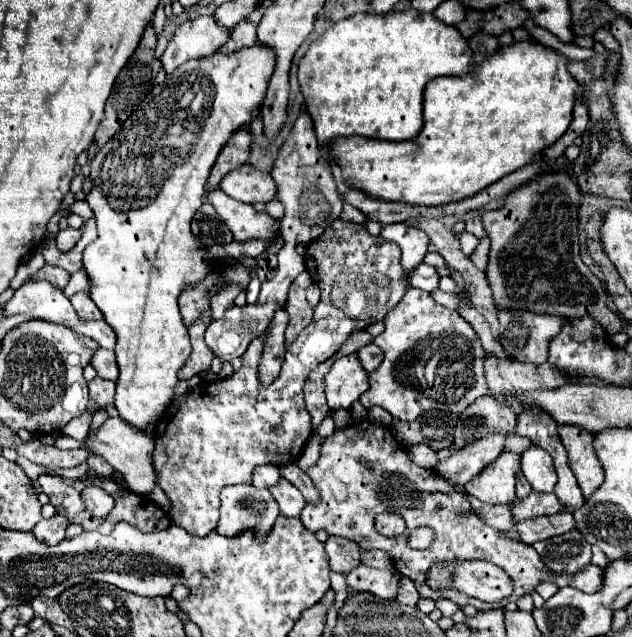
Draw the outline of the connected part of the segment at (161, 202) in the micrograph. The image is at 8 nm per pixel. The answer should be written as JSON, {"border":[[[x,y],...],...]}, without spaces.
{"border":[[[260,44],[234,54],[214,54],[178,66],[172,76],[166,76],[162,86],[152,90],[148,100],[132,112],[118,134],[90,162],[92,188],[86,200],[98,224],[98,238],[86,248],[82,262],[92,282],[90,298],[118,336],[116,362],[120,376],[114,406],[120,418],[140,432],[152,434],[156,420],[172,400],[190,390],[188,382],[178,380],[178,370],[190,356],[188,332],[178,312],[178,294],[186,284],[194,284],[210,272],[210,256],[204,252],[202,242],[192,236],[190,220],[202,206],[204,186],[222,146],[232,132],[256,116],[272,70],[274,54]]]}

